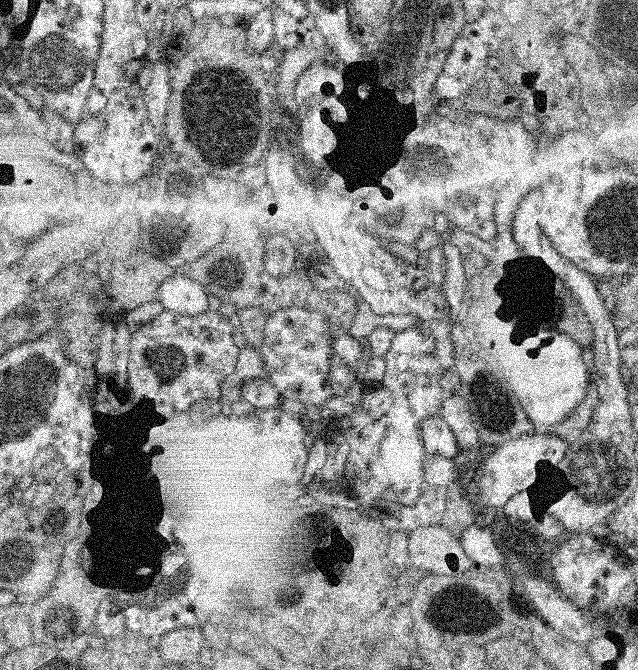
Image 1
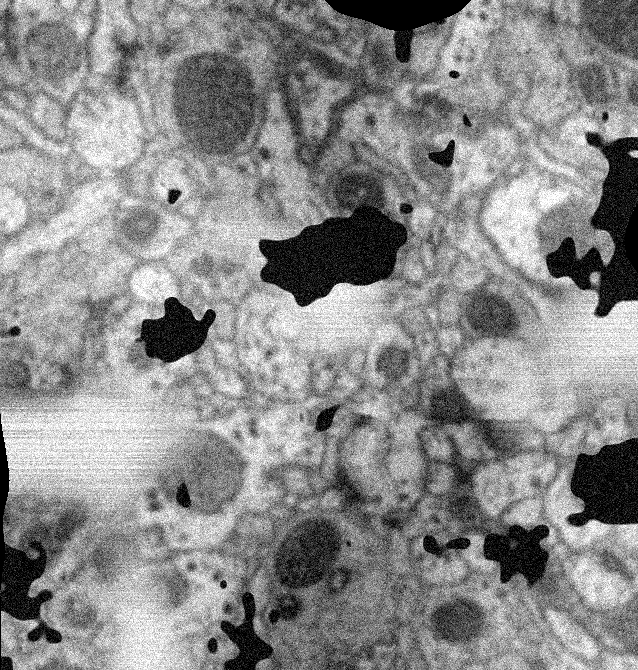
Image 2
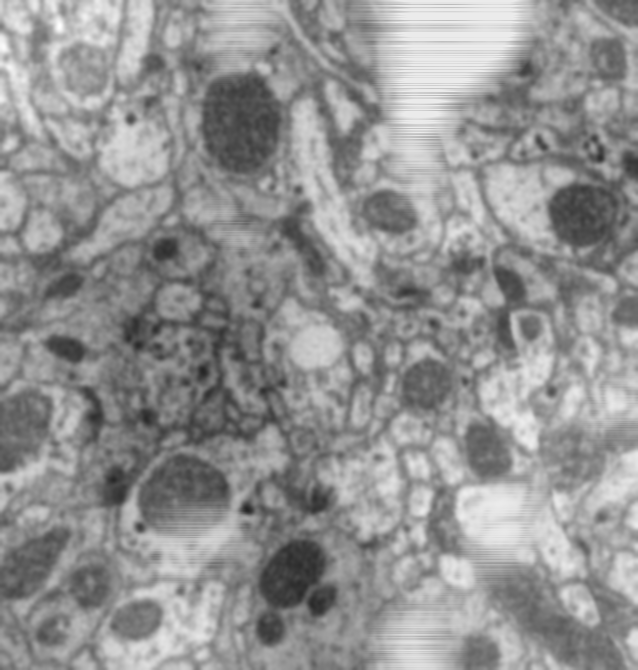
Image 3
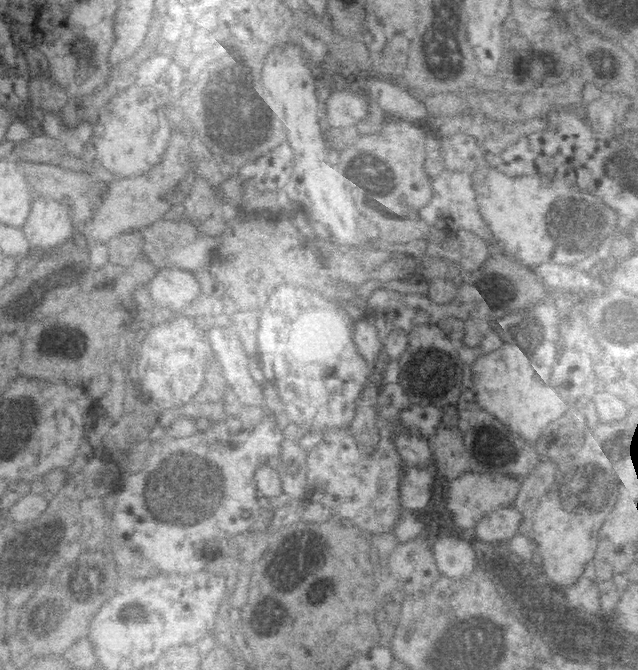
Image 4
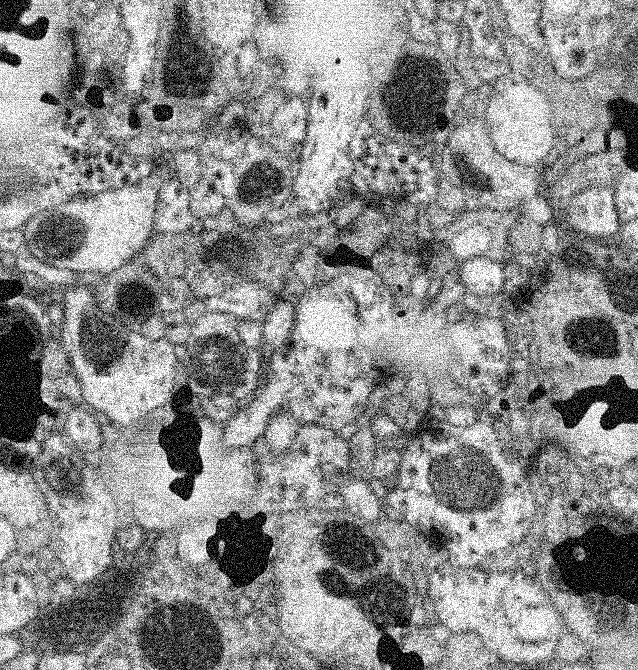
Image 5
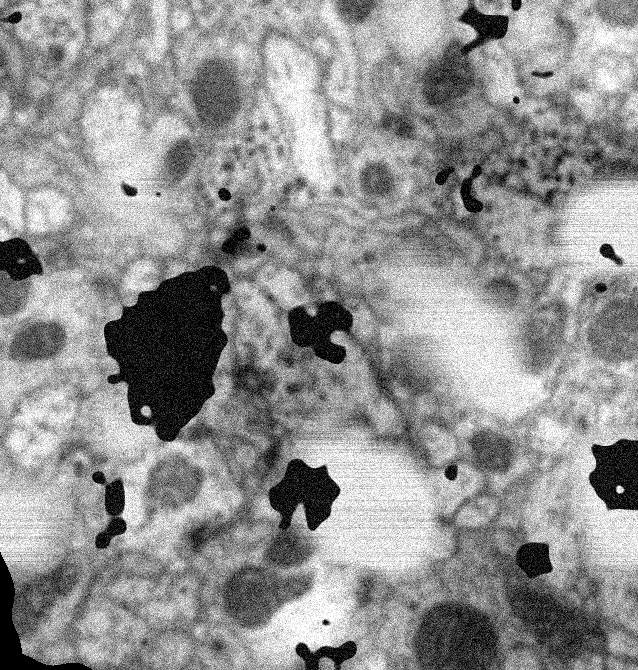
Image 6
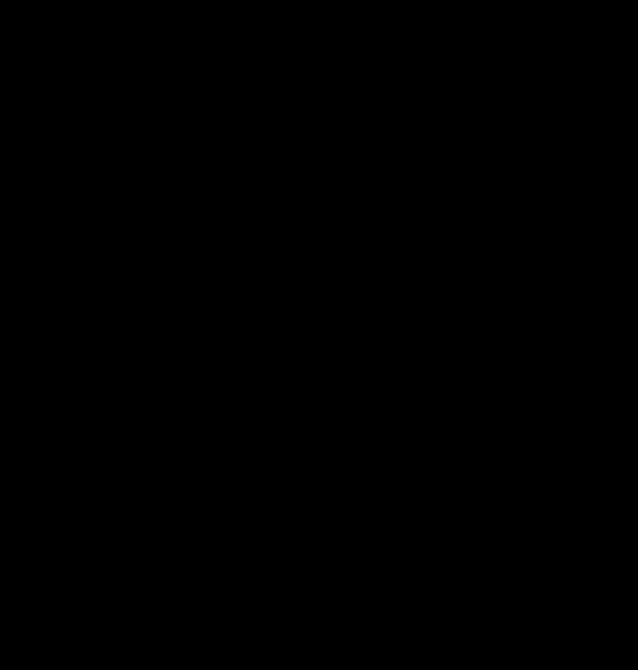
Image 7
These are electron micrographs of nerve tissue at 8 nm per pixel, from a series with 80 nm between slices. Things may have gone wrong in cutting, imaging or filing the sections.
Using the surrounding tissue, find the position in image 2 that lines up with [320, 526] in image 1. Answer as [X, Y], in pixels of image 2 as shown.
[323, 536]

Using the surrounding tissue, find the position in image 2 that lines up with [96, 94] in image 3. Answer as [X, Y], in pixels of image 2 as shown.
[65, 73]

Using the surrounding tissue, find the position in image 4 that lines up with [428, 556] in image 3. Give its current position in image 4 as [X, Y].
[430, 546]

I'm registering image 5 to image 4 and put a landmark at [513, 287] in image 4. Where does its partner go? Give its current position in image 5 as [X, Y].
[114, 299]

